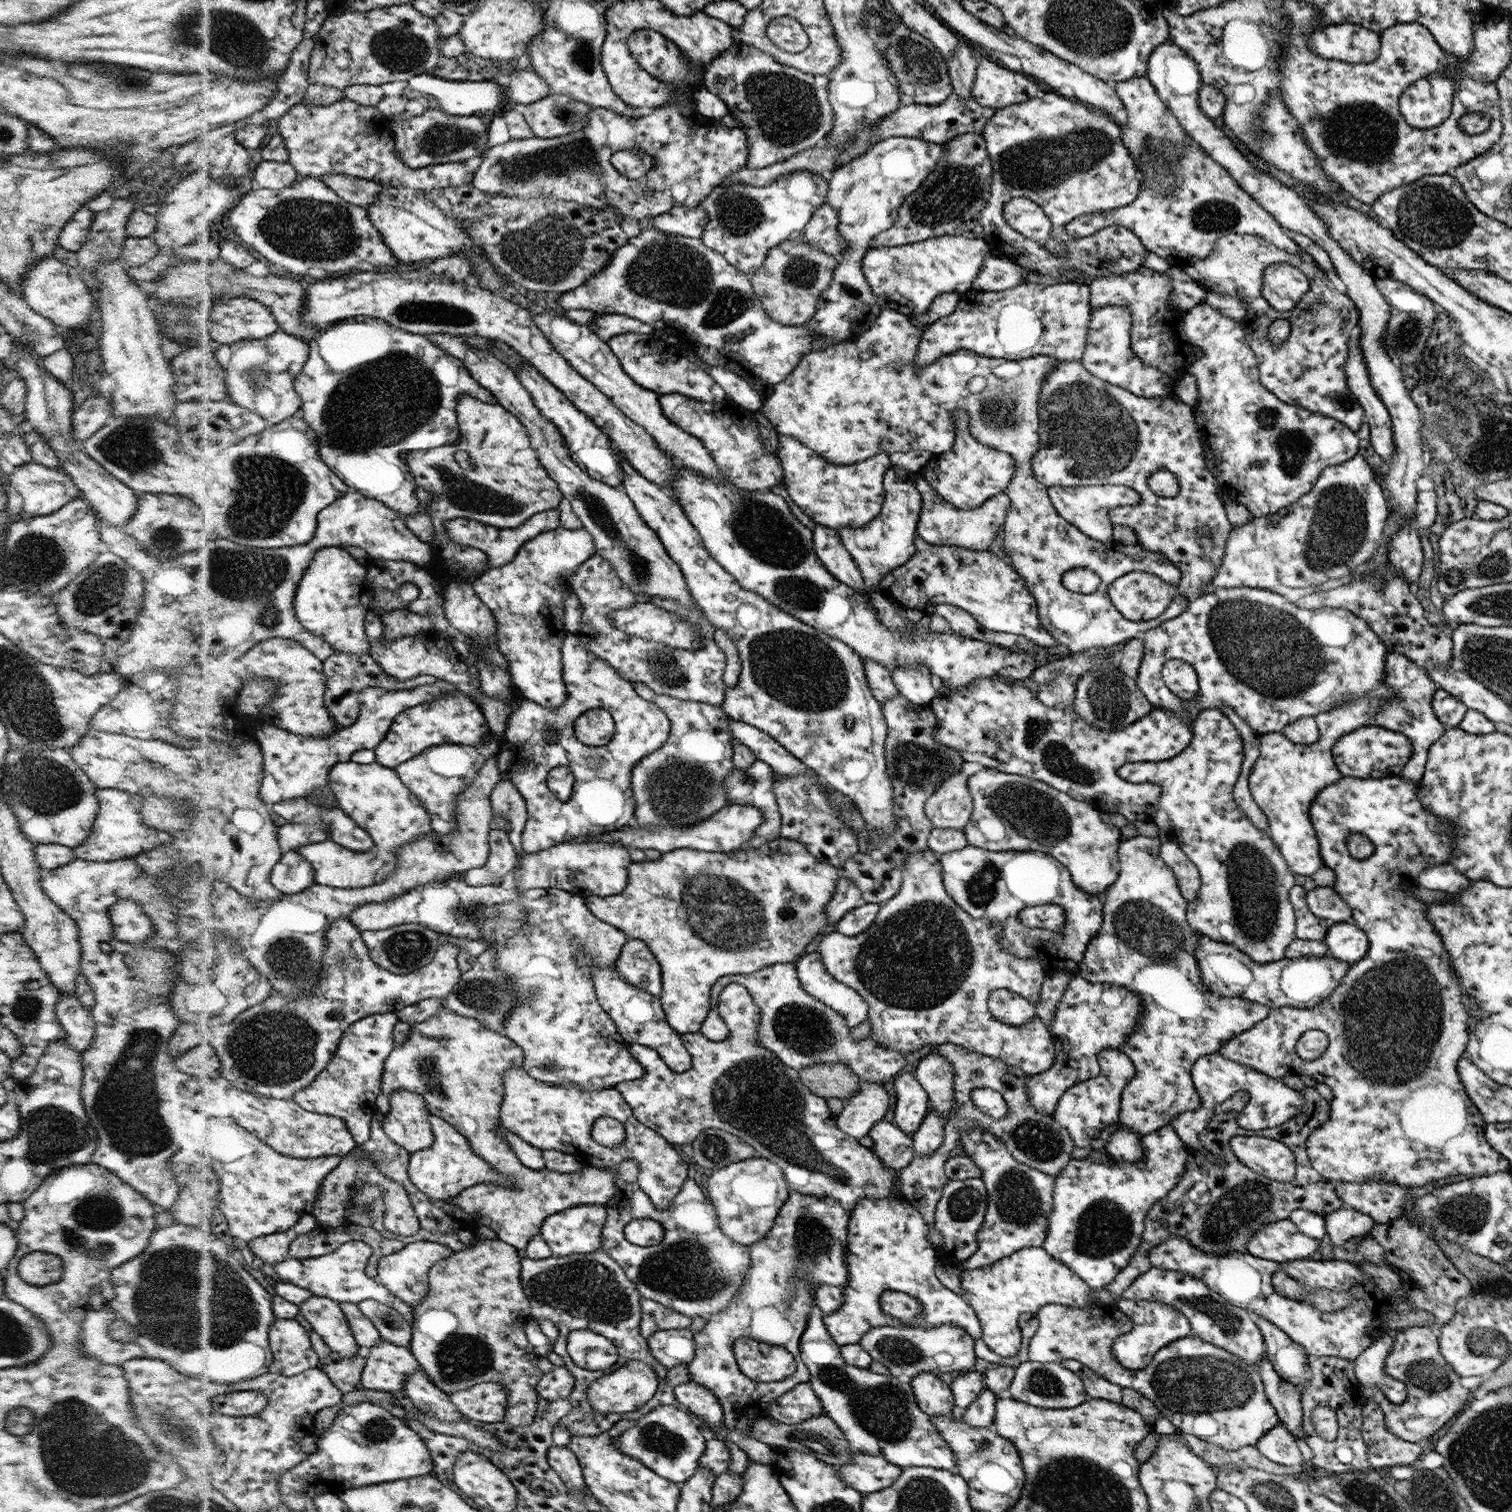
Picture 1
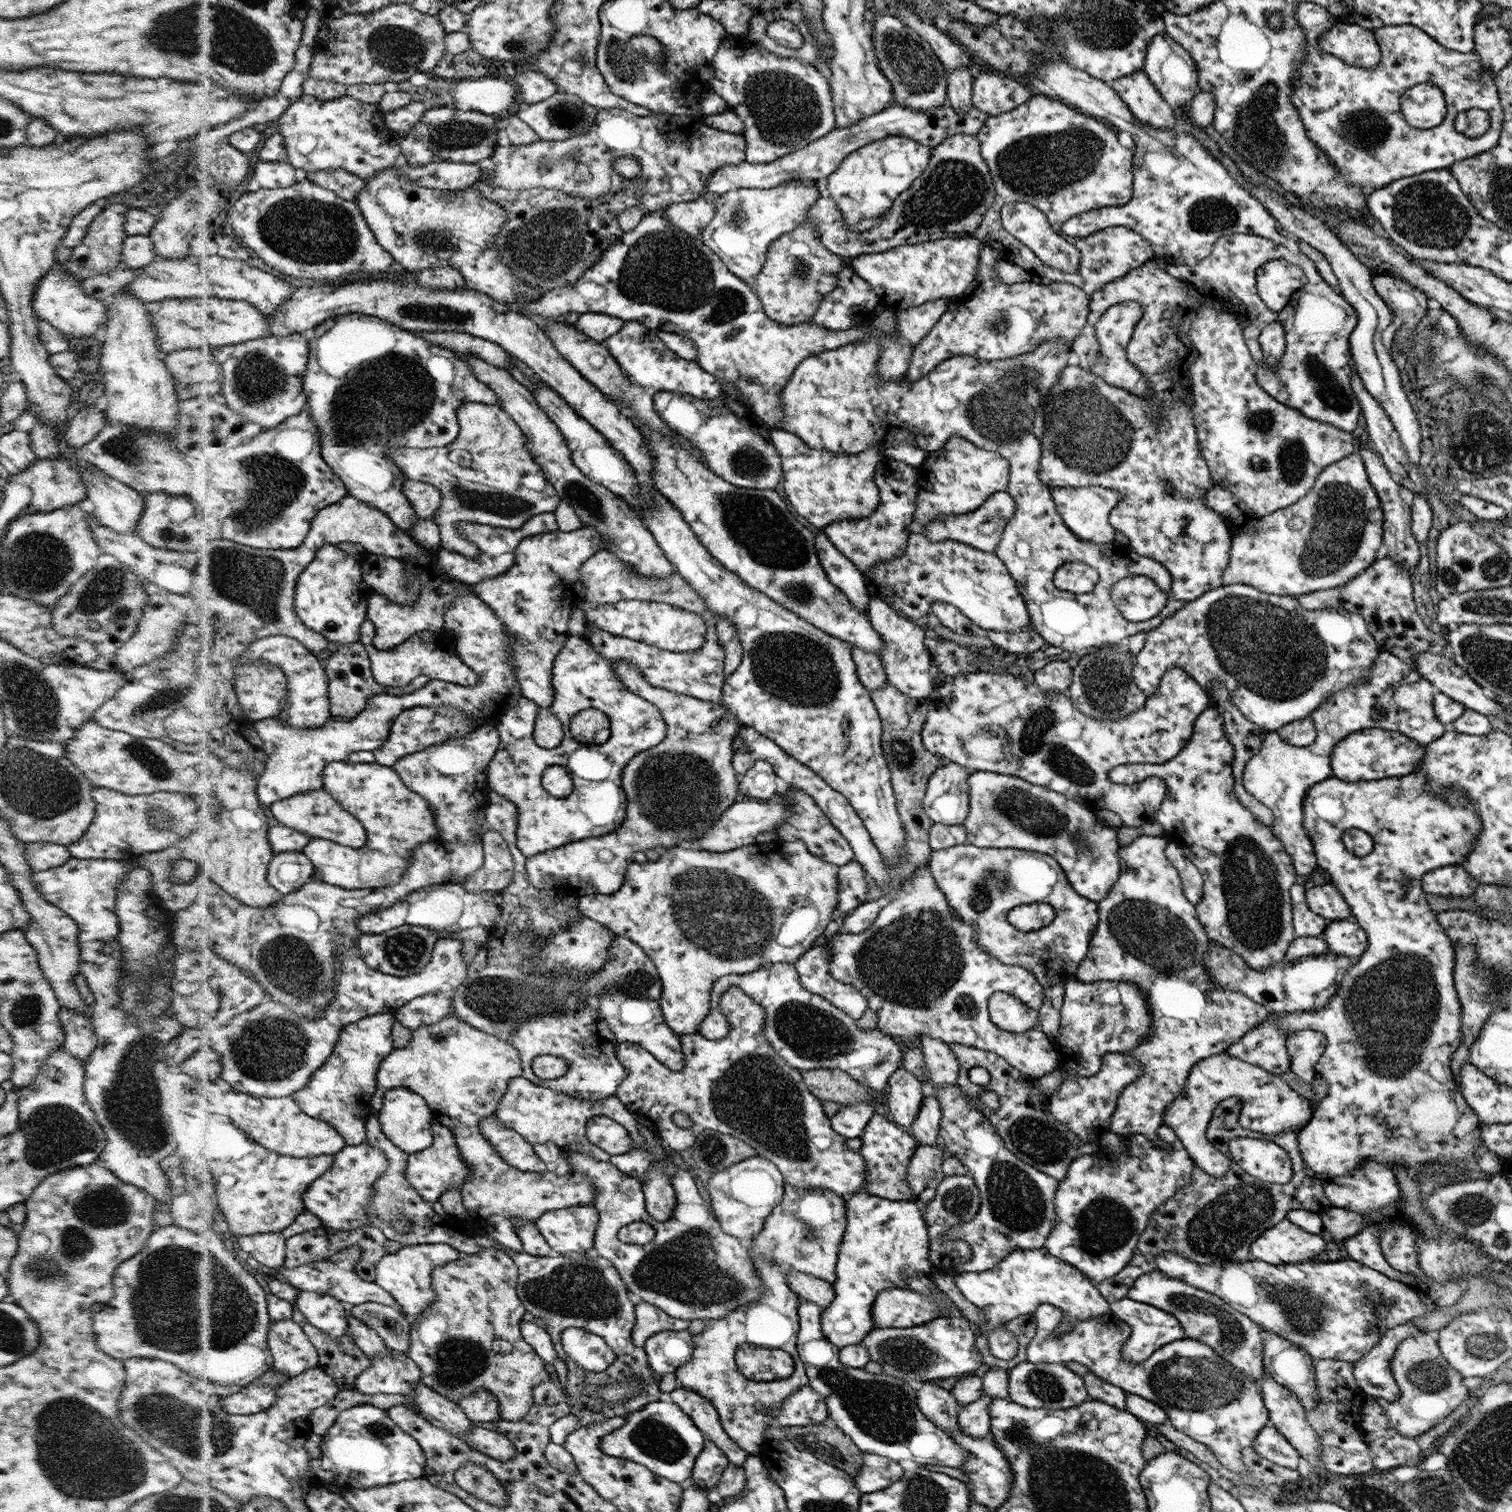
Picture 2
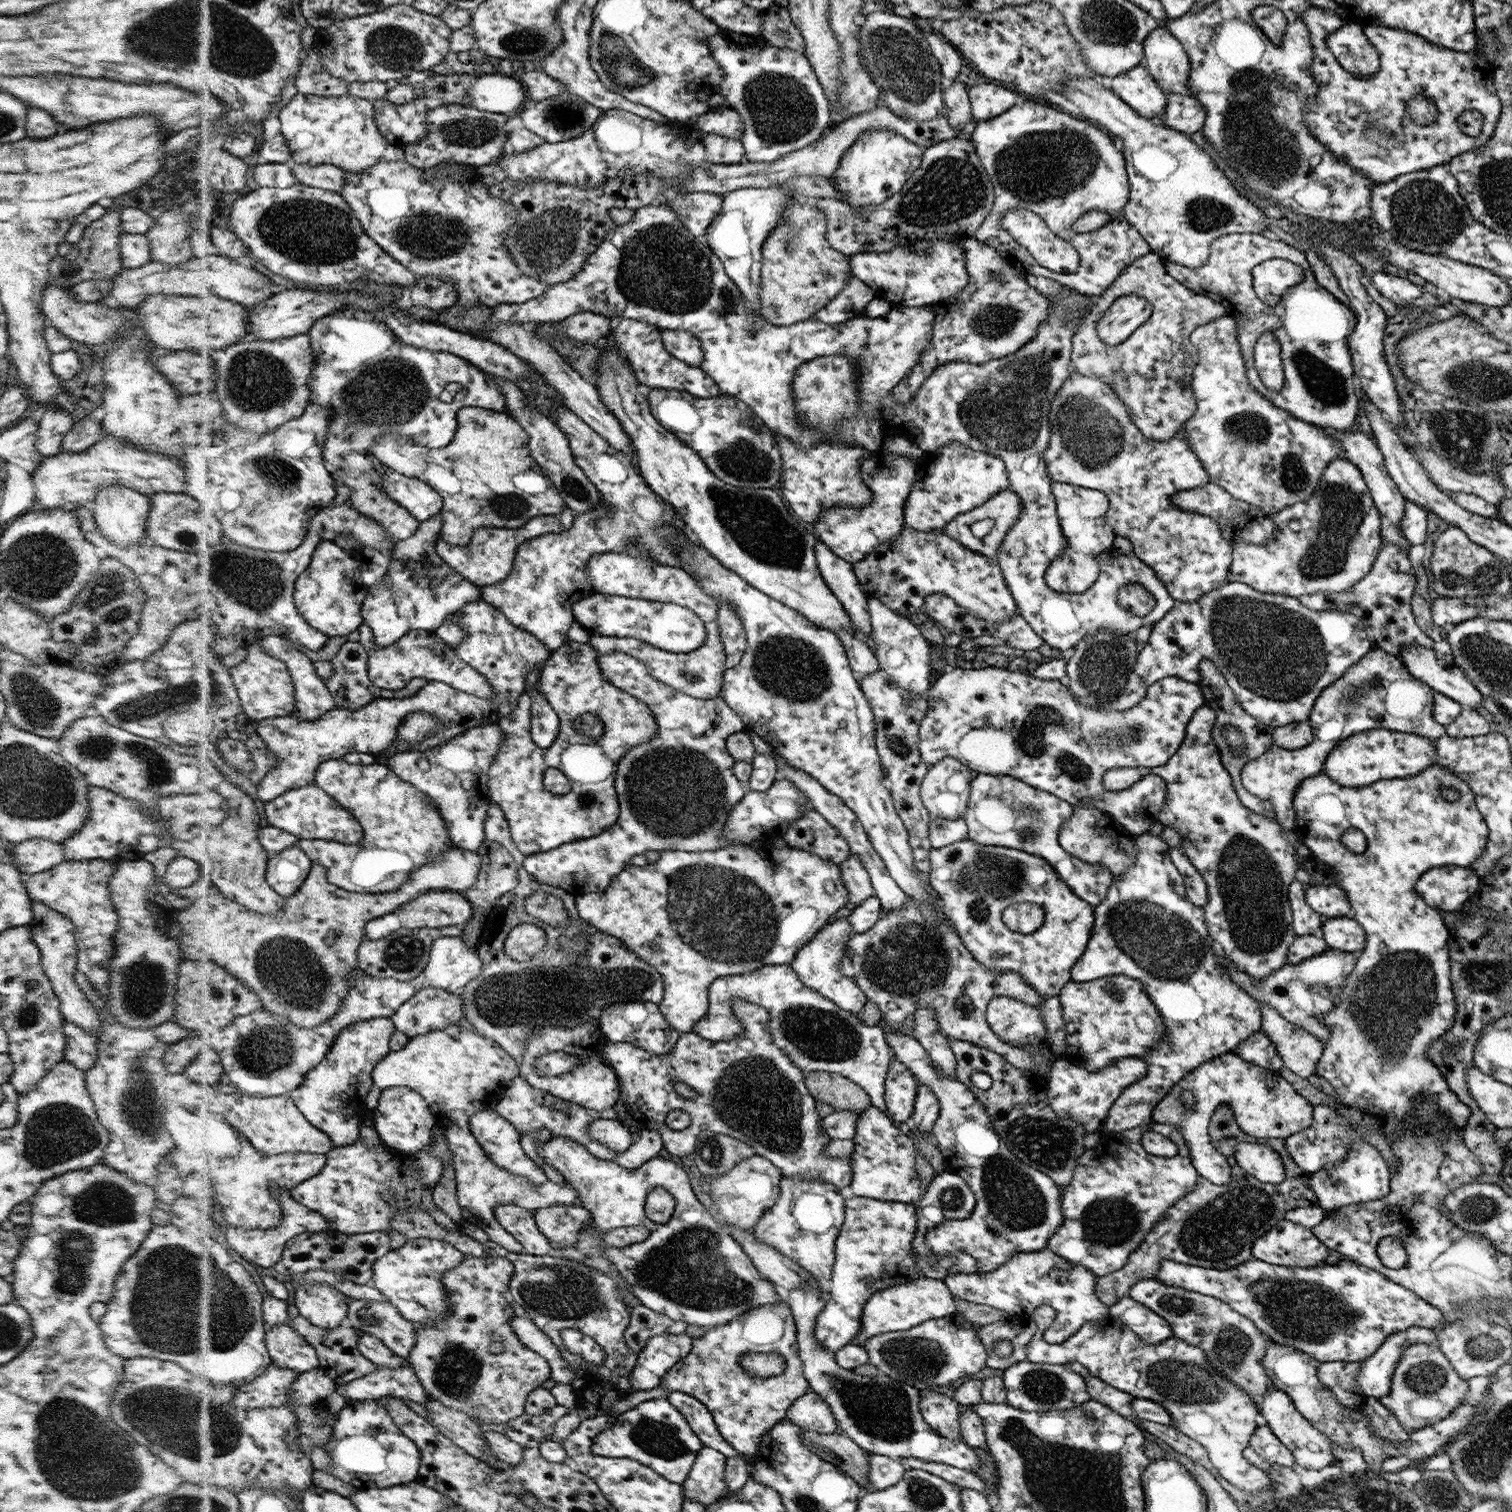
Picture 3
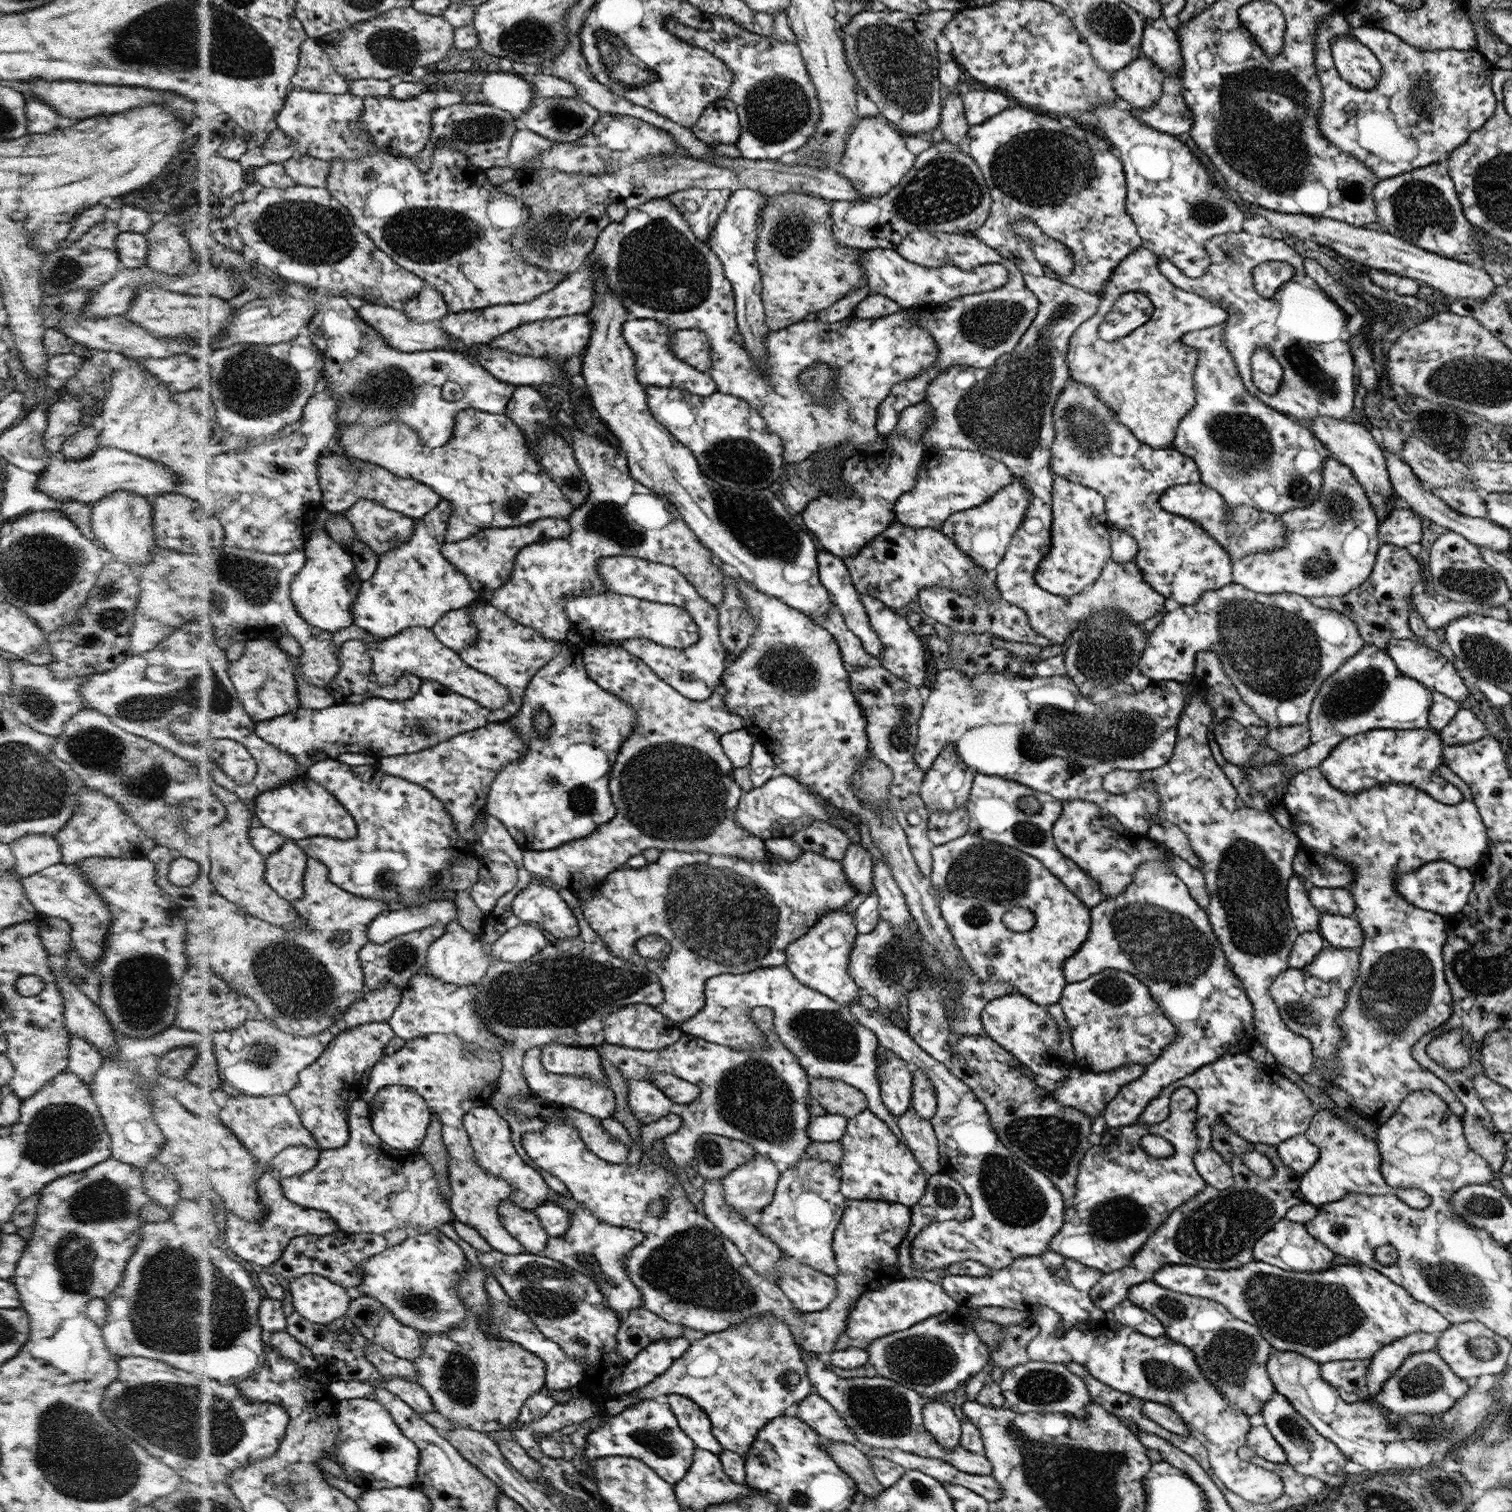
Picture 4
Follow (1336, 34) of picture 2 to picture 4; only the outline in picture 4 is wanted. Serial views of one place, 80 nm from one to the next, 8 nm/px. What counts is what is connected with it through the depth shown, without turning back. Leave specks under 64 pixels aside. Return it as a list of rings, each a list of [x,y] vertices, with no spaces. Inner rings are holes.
[[[1351,34],[1336,36],[1332,41],[1331,53],[1342,78],[1356,87],[1370,90],[1382,78],[1379,57]]]

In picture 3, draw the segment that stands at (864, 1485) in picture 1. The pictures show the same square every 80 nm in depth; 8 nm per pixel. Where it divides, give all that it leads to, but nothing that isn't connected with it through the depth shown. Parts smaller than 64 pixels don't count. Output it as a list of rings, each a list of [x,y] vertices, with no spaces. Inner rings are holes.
[[[881,1454],[870,1455],[871,1468],[869,1468],[869,1484],[864,1490],[879,1491],[894,1486],[902,1480],[905,1469],[898,1460],[888,1458]]]

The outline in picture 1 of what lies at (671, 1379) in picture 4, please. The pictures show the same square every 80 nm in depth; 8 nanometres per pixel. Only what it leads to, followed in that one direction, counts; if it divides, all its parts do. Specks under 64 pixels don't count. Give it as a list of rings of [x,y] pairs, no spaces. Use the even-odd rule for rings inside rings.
[[[791,1191],[787,1202],[780,1207],[775,1224],[766,1238],[749,1246],[751,1268],[745,1278],[745,1284],[741,1286],[741,1291],[725,1310],[709,1316],[708,1323],[704,1328],[694,1334],[695,1358],[687,1364],[690,1373],[688,1374],[689,1380],[703,1384],[716,1395],[719,1403],[723,1405],[722,1424],[728,1430],[739,1430],[747,1436],[753,1436],[751,1431],[753,1422],[759,1418],[770,1418],[769,1408],[776,1398],[787,1394],[800,1382],[809,1382],[811,1379],[810,1370],[802,1359],[802,1334],[807,1328],[807,1316],[815,1305],[813,1290],[818,1283],[843,1287],[848,1282],[846,1256],[849,1238],[850,1216],[839,1200]],[[740,1336],[748,1336],[758,1342],[786,1348],[793,1354],[795,1363],[798,1365],[794,1375],[768,1383],[753,1381],[750,1377],[743,1376],[734,1353],[734,1344],[737,1339],[740,1339]]]

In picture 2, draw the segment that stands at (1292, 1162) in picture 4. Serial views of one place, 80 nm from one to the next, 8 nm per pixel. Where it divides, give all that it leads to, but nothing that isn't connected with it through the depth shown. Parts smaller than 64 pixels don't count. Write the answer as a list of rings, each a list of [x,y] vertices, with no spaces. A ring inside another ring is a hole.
[[[1421,766],[1415,773],[1408,773],[1400,777],[1372,781],[1362,780],[1360,782],[1344,782],[1339,778],[1332,777],[1321,781],[1307,792],[1307,798],[1304,800],[1304,825],[1306,825],[1307,832],[1310,833],[1311,840],[1314,841],[1318,866],[1330,874],[1331,884],[1340,892],[1340,895],[1344,897],[1351,908],[1352,920],[1361,925],[1367,932],[1367,950],[1354,961],[1350,970],[1344,975],[1340,988],[1322,1010],[1270,1015],[1258,1027],[1247,1032],[1242,1039],[1237,1040],[1226,1052],[1230,1056],[1248,1061],[1248,1064],[1259,1065],[1260,1068],[1267,1069],[1268,1072],[1281,1075],[1291,1068],[1291,1057],[1287,1048],[1287,1036],[1291,1032],[1310,1029],[1326,1035],[1327,1045],[1320,1060],[1315,1064],[1315,1074],[1326,1080],[1330,1090],[1328,1096],[1322,1099],[1317,1107],[1314,1107],[1314,1118],[1297,1137],[1300,1150],[1303,1150],[1304,1161],[1307,1162],[1310,1169],[1322,1174],[1323,1177],[1334,1178],[1351,1175],[1354,1171],[1360,1171],[1364,1164],[1368,1164],[1368,1160],[1374,1160],[1388,1170],[1392,1170],[1393,1166],[1403,1165],[1410,1176],[1413,1175],[1414,1177],[1418,1173],[1426,1171],[1426,1166],[1434,1164],[1434,1162],[1438,1162],[1440,1166],[1449,1169],[1454,1169],[1462,1162],[1466,1165],[1466,1170],[1478,1170],[1480,1166],[1478,1148],[1482,1144],[1481,1121],[1478,1119],[1476,1112],[1466,1103],[1461,1087],[1456,1084],[1452,1069],[1449,1068],[1451,1056],[1458,1048],[1463,1037],[1461,1031],[1462,1007],[1453,977],[1455,967],[1454,948],[1449,936],[1438,922],[1436,912],[1429,908],[1426,895],[1421,888],[1422,877],[1427,872],[1448,865],[1460,865],[1473,849],[1482,825],[1475,806],[1469,801],[1468,797],[1463,795],[1462,791],[1454,787],[1448,787],[1443,793],[1434,794],[1429,785],[1429,780],[1426,778],[1425,768]],[[1350,828],[1364,830],[1372,837],[1373,849],[1366,856],[1355,856],[1344,847],[1341,839],[1342,834]]]

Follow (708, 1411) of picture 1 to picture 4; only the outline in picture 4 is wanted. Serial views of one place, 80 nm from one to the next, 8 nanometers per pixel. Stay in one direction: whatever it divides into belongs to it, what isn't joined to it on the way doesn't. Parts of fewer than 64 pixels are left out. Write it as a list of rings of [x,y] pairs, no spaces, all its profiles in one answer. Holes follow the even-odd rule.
[[[678,1394],[667,1395],[664,1399],[673,1409],[680,1427],[702,1450],[719,1453],[724,1451],[718,1437],[714,1435],[711,1419],[699,1404],[690,1397]]]

